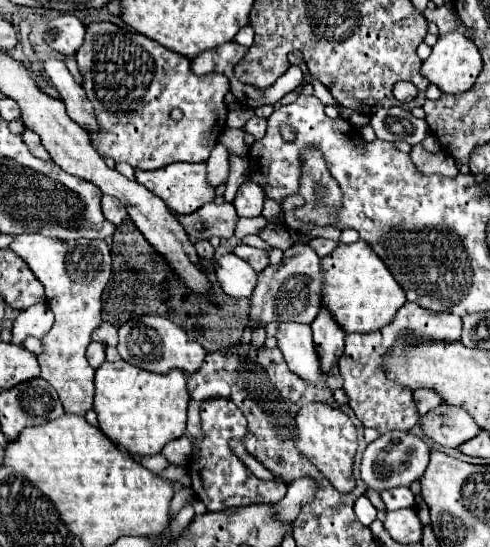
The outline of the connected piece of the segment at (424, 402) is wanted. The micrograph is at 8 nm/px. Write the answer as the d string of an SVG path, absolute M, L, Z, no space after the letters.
M421 388L421 390L415 390L413 396L415 396L415 404L417 404L417 410L419 410L421 416L427 414L429 410L433 410L437 404L443 402L435 390L425 390L425 388Z

